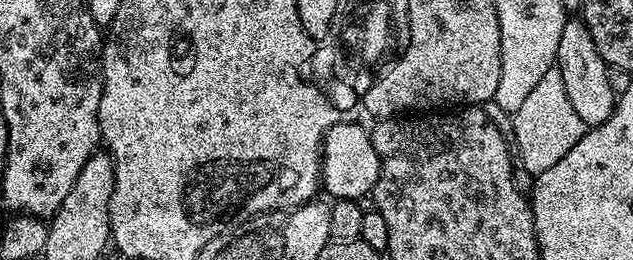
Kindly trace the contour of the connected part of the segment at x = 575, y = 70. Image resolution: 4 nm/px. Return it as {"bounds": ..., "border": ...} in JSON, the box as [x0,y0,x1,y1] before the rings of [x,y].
{"bounds":[555,18,617,128],"border":[[[568,18],[565,22],[555,63],[561,74],[561,82],[565,82],[565,95],[573,105],[577,118],[581,118],[587,128],[604,124],[613,114],[617,97],[613,86],[609,86],[608,66],[601,58],[601,50],[597,50],[597,42],[593,42],[593,34],[589,34],[589,26],[581,18]]]}

